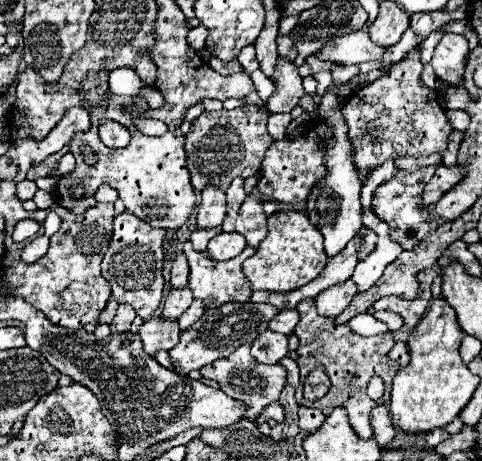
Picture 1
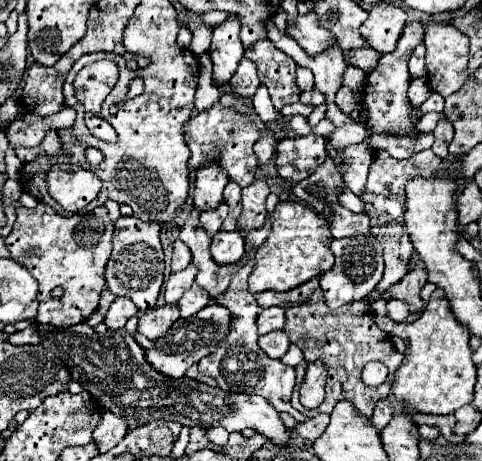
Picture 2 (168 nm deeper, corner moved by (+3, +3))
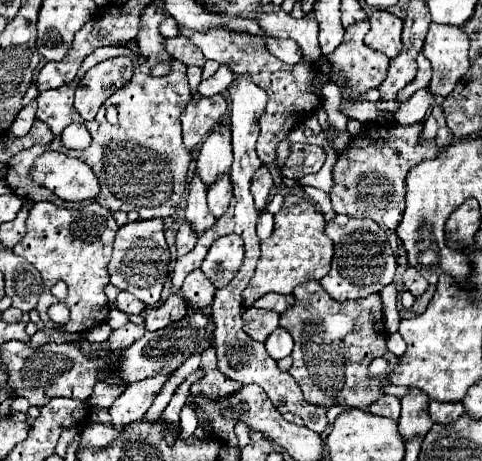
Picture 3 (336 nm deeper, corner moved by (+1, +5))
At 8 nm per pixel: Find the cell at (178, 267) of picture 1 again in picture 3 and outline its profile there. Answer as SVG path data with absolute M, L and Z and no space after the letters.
M182 222L180 224L180 230L176 234L176 250L178 250L178 256L184 256L188 254L194 246L196 246L196 234L194 230L190 230L190 224L188 222Z

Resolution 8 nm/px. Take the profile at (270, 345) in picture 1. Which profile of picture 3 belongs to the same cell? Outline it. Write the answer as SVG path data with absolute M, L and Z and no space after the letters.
M276 328L276 330L268 336L268 340L264 342L264 346L266 346L266 352L268 352L274 360L280 360L280 358L290 356L290 352L292 352L292 338L290 338L290 334L288 334L284 328Z

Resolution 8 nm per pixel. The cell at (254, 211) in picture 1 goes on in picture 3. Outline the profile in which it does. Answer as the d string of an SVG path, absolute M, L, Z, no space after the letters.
M260 166L260 168L254 172L252 188L250 188L258 210L264 210L264 206L266 206L266 198L268 198L268 192L270 192L270 188L272 188L272 186L274 186L272 174L268 172L268 168L266 168L266 166Z

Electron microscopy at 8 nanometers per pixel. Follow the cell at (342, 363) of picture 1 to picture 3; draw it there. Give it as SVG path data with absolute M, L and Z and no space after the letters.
M314 280L302 286L296 286L294 298L296 298L296 304L280 314L280 326L288 330L294 338L294 350L292 350L294 364L288 372L300 384L304 398L308 398L310 404L318 404L324 408L340 404L344 408L366 410L372 402L376 402L382 396L382 390L380 390L382 380L370 376L368 372L370 362L374 358L384 358L388 360L388 364L398 362L398 358L390 354L386 348L386 326L384 326L384 316L382 316L380 294L370 294L368 298L358 298L354 302L334 302L326 294L326 290L322 290L320 282Z

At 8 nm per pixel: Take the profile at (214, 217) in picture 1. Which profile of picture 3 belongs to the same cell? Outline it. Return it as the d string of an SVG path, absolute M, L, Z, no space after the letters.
M226 124L218 126L210 138L200 148L198 154L198 168L196 174L206 182L212 184L220 174L230 172L232 166L232 146L230 146L230 128Z

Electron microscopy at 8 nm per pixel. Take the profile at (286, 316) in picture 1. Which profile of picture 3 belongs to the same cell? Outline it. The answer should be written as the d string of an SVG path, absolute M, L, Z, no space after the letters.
M248 308L242 316L244 320L244 332L256 340L256 342L264 342L274 328L278 328L278 320L280 316L272 310L258 310L258 308Z

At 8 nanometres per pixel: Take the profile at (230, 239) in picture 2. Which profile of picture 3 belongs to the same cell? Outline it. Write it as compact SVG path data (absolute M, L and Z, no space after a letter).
M228 234L218 238L210 246L200 268L206 274L206 278L214 284L214 288L222 288L238 274L242 260L244 260L242 238L238 234Z

